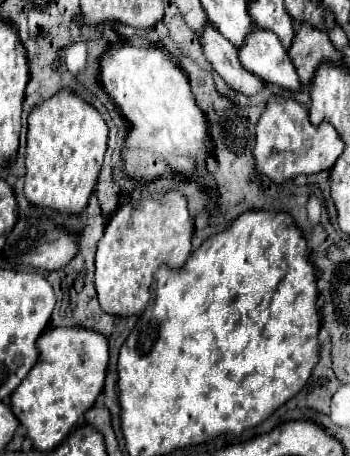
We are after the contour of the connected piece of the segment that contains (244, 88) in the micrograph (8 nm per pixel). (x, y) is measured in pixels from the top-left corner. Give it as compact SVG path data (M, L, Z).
M207 25L203 35L199 37L205 57L211 61L213 69L229 83L231 89L243 93L243 95L255 95L265 89L263 79L259 79L255 73L247 71L239 61L237 47L225 39L213 25Z

